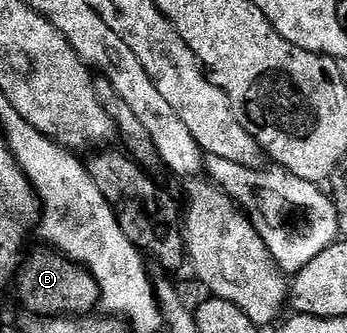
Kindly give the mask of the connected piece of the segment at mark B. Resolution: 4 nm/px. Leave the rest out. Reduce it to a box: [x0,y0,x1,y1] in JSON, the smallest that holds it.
[17,247,100,314]

